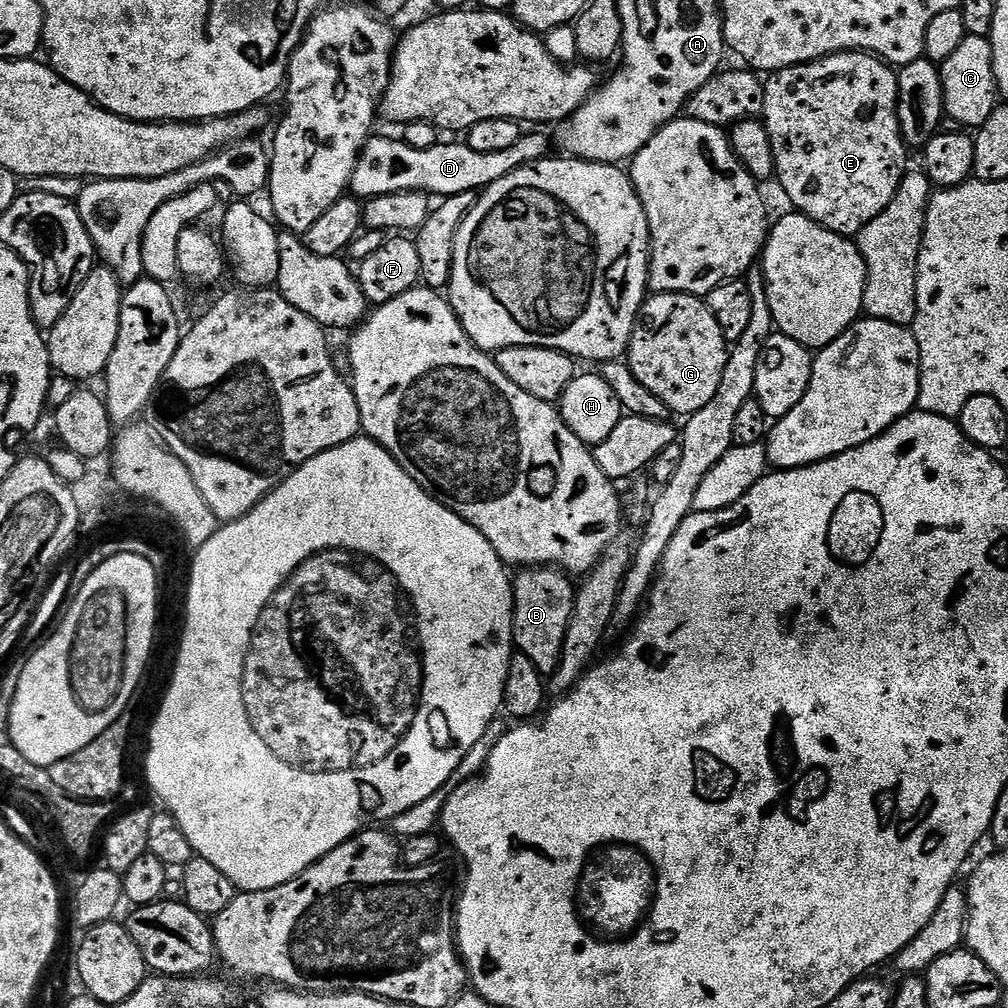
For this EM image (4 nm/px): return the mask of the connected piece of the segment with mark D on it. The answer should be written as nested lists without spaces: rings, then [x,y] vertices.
[[[532,130],[521,135],[514,146],[498,154],[482,154],[466,142],[447,144],[441,142],[430,146],[430,150],[414,150],[414,146],[404,143],[403,139],[391,140],[388,136],[373,135],[360,153],[356,172],[352,175],[351,191],[360,198],[385,196],[395,192],[423,192],[432,198],[443,198],[462,194],[463,192],[479,193],[489,188],[498,178],[506,178],[523,164],[533,164],[549,155],[548,140],[543,131]]]

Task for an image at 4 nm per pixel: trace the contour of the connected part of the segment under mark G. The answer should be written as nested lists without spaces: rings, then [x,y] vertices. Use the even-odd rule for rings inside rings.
[[[658,292],[645,299],[640,319],[628,343],[626,363],[628,369],[662,402],[666,402],[669,413],[681,412],[687,418],[693,412],[702,410],[714,394],[718,394],[718,382],[722,382],[722,370],[726,370],[730,345],[722,334],[718,322],[714,322],[714,314],[708,309],[701,297],[688,296],[684,292]]]

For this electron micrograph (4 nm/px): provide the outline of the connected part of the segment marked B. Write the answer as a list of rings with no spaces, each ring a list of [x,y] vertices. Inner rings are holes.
[[[541,566],[517,571],[512,581],[512,643],[545,678],[551,677],[562,658],[562,642],[577,593],[572,580],[569,573],[555,566]]]

